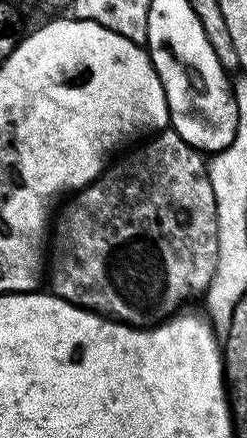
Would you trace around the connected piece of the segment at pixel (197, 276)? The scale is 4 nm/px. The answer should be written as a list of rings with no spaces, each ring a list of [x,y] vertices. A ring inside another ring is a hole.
[[[167,128],[161,132],[155,133],[153,137],[149,139],[149,141],[150,140],[151,142],[148,143],[147,146],[143,148],[143,150],[134,150],[130,155],[127,156],[127,158],[120,159],[118,163],[115,161],[113,165],[103,170],[102,174],[97,180],[95,180],[95,182],[91,182],[89,186],[86,186],[82,190],[77,191],[77,193],[75,193],[73,197],[69,199],[71,202],[68,203],[66,207],[64,207],[65,205],[61,207],[61,210],[63,209],[62,219],[60,219],[59,222],[55,224],[55,226],[53,223],[52,245],[48,250],[48,286],[50,282],[49,289],[56,297],[64,299],[65,302],[71,302],[73,306],[83,306],[85,310],[93,310],[103,316],[109,316],[119,322],[125,322],[127,326],[136,326],[139,328],[149,324],[164,322],[167,318],[179,313],[179,311],[185,307],[182,305],[184,305],[185,302],[193,296],[193,294],[201,295],[205,290],[209,288],[210,282],[212,279],[214,279],[214,273],[218,267],[218,225],[216,224],[216,196],[212,196],[212,180],[208,180],[208,172],[206,171],[207,159],[203,157],[199,151],[195,150],[193,146],[189,146],[186,141],[183,140],[183,138],[181,138],[177,132],[175,132],[173,128]]]

